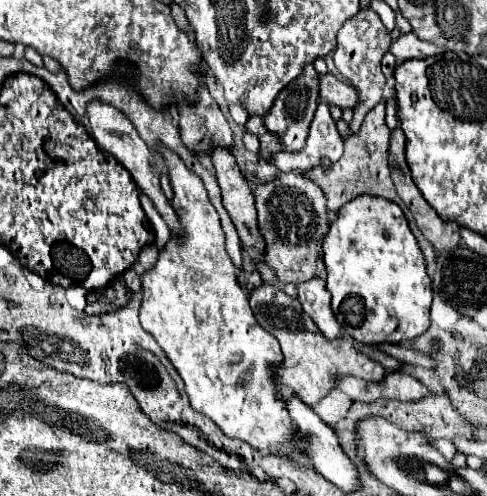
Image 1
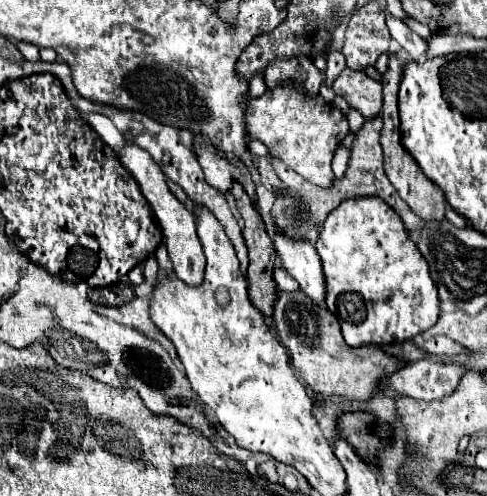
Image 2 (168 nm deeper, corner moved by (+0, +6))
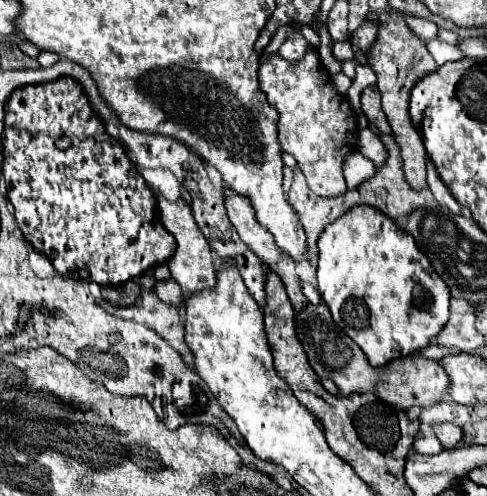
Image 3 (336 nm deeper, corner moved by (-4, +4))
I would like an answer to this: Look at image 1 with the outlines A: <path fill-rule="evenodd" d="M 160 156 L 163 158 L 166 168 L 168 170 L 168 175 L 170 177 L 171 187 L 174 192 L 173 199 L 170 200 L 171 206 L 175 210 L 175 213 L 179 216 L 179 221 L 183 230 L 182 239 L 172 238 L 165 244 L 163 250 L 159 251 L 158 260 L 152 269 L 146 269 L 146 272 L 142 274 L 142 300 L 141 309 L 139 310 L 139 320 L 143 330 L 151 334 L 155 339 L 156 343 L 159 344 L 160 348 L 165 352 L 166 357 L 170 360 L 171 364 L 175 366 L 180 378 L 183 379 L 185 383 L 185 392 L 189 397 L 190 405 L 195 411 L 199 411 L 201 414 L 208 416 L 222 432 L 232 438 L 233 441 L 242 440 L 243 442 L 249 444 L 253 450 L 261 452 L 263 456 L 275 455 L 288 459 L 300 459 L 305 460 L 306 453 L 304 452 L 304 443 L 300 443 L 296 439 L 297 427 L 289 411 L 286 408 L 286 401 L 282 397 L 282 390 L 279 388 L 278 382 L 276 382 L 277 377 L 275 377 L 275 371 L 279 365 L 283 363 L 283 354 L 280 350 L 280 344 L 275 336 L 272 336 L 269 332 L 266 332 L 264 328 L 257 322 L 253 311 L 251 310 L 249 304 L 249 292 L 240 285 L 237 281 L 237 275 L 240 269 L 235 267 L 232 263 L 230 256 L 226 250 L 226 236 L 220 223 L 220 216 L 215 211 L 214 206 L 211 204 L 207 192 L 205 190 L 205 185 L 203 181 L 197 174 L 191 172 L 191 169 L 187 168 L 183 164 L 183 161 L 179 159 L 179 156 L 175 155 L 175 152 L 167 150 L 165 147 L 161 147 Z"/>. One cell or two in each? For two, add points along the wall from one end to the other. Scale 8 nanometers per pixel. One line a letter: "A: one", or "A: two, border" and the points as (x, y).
A: one

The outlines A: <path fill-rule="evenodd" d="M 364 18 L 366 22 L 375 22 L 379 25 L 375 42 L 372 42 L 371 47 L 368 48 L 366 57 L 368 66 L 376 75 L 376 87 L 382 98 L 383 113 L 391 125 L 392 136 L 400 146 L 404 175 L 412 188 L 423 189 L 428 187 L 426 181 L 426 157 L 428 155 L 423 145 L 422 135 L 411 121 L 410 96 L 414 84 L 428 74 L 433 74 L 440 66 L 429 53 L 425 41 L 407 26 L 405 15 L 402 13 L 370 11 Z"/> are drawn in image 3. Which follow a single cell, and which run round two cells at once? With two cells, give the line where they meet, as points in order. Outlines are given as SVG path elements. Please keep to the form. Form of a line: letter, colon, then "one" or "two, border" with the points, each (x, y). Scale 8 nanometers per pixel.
A: one

